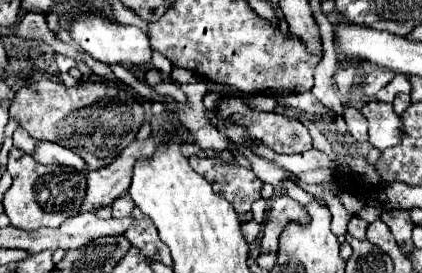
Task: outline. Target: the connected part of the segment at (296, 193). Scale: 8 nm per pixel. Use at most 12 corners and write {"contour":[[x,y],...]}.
{"contour":[[291,180],[281,182],[285,192],[302,205],[315,199]]}

